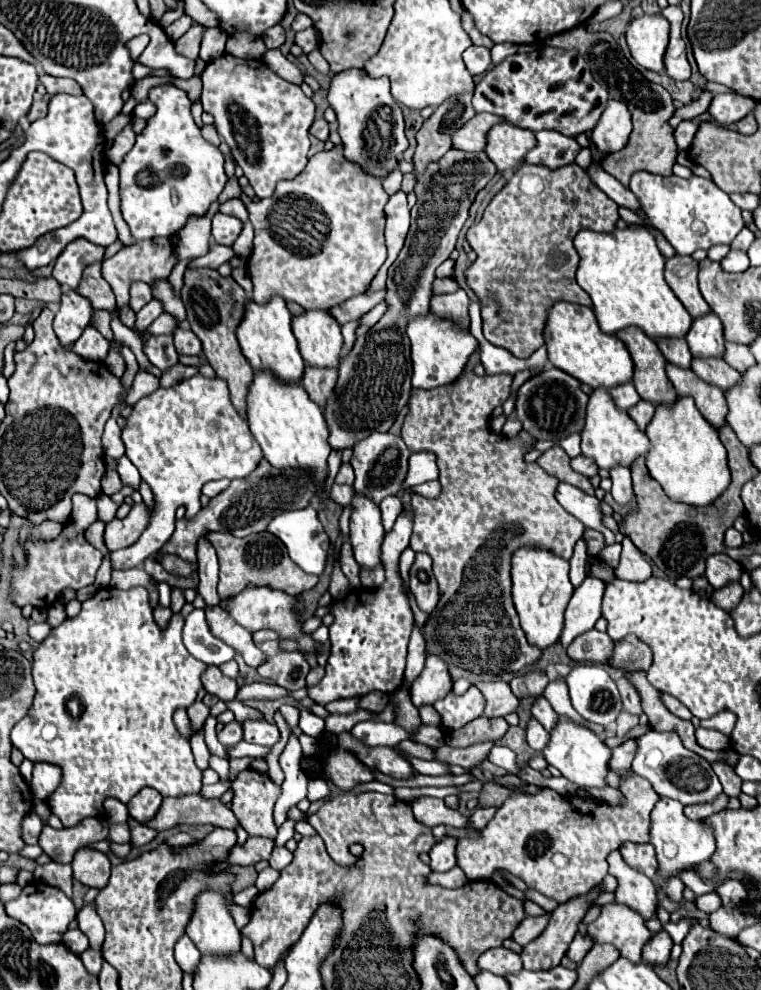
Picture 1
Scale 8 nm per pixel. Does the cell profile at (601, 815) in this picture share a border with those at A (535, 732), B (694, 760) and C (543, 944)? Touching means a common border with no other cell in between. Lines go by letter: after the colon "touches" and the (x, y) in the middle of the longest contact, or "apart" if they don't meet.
A: apart
B: touches (642, 775)
C: touches (579, 895)

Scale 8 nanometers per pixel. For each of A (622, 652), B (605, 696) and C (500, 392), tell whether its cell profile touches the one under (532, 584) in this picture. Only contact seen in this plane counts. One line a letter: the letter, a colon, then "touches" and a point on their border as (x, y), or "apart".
A: apart
B: apart
C: touches (511, 580)

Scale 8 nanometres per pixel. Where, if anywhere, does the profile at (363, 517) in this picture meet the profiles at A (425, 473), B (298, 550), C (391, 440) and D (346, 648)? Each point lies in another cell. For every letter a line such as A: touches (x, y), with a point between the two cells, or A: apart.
A: apart
B: apart
C: touches (367, 498)
D: touches (380, 549)

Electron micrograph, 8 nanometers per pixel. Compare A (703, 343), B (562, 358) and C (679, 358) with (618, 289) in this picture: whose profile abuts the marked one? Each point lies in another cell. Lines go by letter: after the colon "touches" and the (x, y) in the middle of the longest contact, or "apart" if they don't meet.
A: touches (689, 328)
B: touches (599, 326)
C: touches (669, 337)

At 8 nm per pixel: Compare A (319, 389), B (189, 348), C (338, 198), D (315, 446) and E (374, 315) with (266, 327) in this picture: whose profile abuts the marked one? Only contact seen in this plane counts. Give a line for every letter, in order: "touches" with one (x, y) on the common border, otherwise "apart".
A: touches (303, 372)
B: apart
C: touches (269, 299)
D: touches (276, 375)
E: apart

